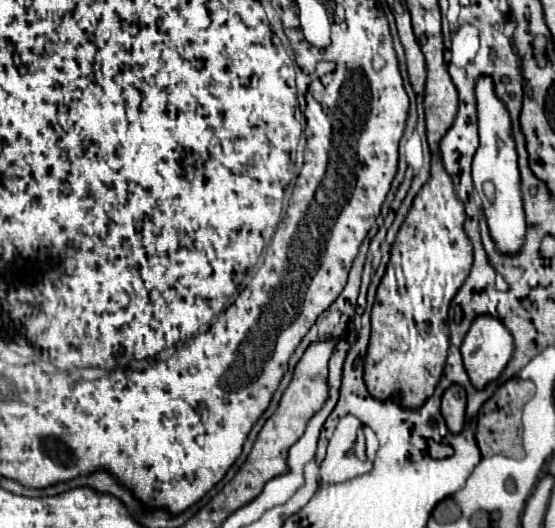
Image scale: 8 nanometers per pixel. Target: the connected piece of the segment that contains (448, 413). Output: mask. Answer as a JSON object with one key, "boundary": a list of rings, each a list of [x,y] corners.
{"boundary":[[[457,384],[449,386],[443,394],[441,402],[441,414],[447,422],[447,428],[451,434],[459,434],[465,424],[465,390]]]}

